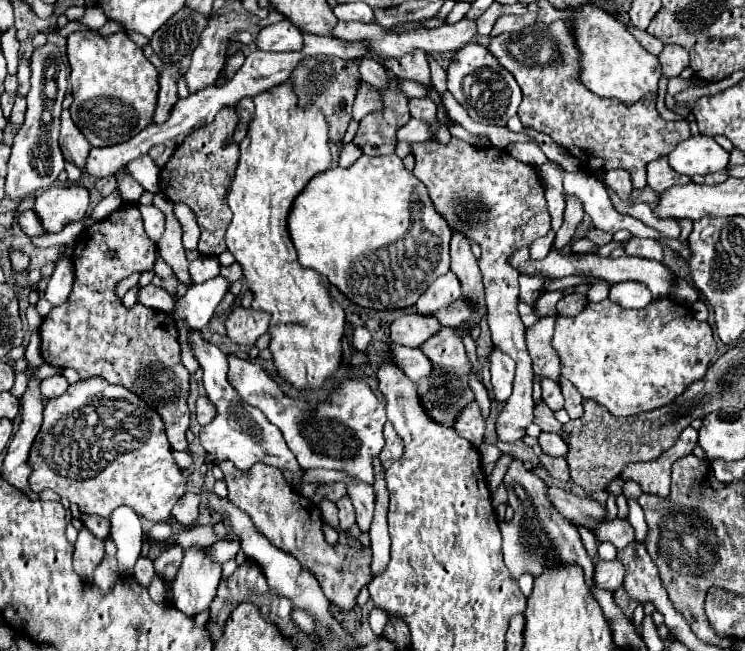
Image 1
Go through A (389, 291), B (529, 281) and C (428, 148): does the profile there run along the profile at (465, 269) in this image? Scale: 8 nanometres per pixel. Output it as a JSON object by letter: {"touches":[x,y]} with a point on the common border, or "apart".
{"A":{"touches":[449,251]},"B":"apart","C":{"touches":[483,285]}}

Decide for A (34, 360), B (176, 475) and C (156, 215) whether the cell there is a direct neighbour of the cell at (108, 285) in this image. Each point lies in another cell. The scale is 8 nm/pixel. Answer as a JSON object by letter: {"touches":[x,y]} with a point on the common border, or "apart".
{"A":{"touches":[39,346]},"B":{"touches":[140,399]},"C":{"touches":[143,225]}}

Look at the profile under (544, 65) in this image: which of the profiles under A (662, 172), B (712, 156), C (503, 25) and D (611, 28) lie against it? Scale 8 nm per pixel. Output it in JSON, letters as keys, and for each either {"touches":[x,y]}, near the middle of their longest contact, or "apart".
{"A":{"touches":[647,165]},"B":{"touches":[677,144]},"C":{"touches":[509,32]},"D":{"touches":[580,60]}}

